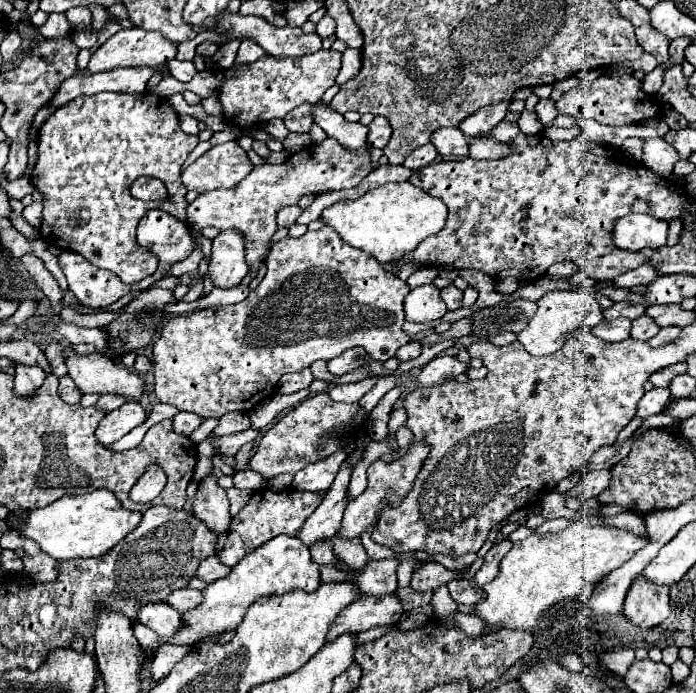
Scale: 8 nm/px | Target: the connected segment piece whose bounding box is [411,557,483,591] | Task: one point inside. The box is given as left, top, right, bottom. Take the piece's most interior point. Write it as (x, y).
(429, 576)

